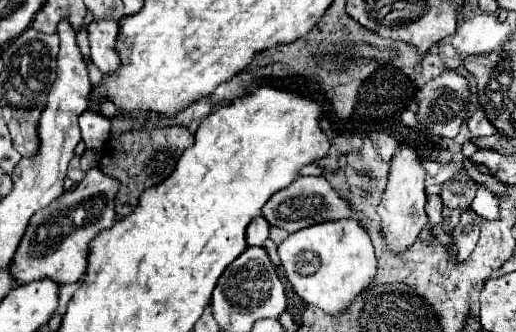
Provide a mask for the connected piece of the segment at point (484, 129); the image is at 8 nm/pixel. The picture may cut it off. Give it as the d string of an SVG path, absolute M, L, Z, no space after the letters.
M475 110L473 116L469 118L467 126L469 126L469 132L471 132L473 138L481 138L481 136L495 134L495 126L485 118L485 112L483 110Z

